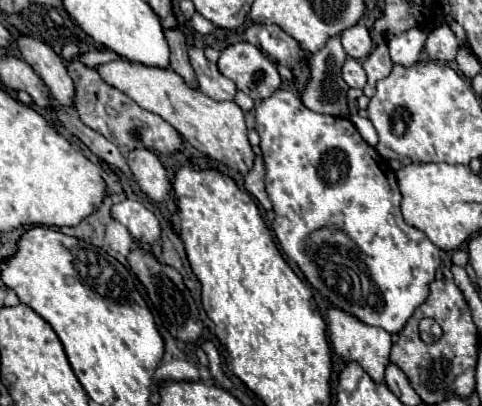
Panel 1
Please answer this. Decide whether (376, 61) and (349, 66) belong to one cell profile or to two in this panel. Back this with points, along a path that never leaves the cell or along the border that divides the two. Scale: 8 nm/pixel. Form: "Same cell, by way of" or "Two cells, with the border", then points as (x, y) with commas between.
Two cells, with the border (362, 61), (363, 69), (365, 70), (365, 73), (367, 75), (367, 83), (363, 90)

